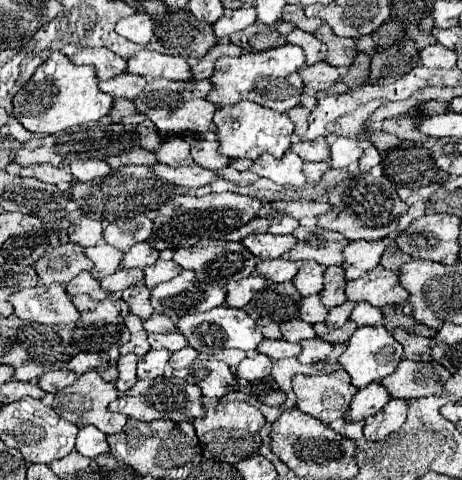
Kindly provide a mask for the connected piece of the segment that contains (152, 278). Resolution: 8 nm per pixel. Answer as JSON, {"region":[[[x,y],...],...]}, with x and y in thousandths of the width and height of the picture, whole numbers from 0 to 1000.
{"region":[[[344,540],[340,548],[331,548],[331,552],[323,552],[323,556],[314,556],[310,560],[310,569],[314,569],[314,594],[323,598],[323,602],[331,602],[335,594],[344,594],[344,590],[353,590],[353,585],[370,585],[379,573],[387,573],[387,552],[379,552],[379,544],[353,544],[353,540]]]}

